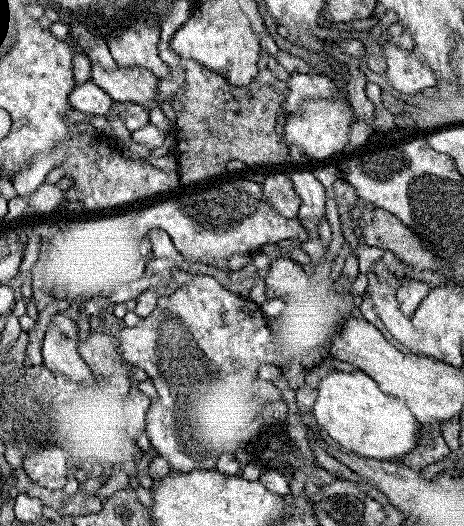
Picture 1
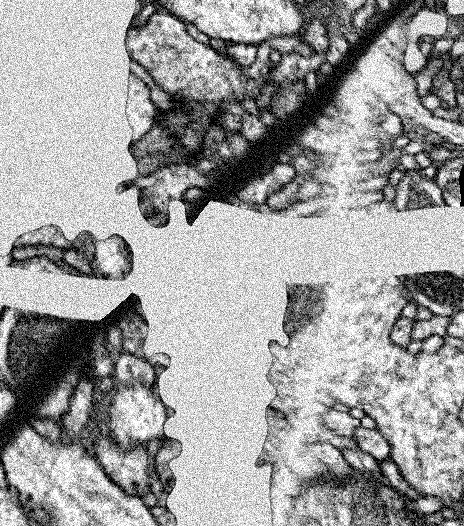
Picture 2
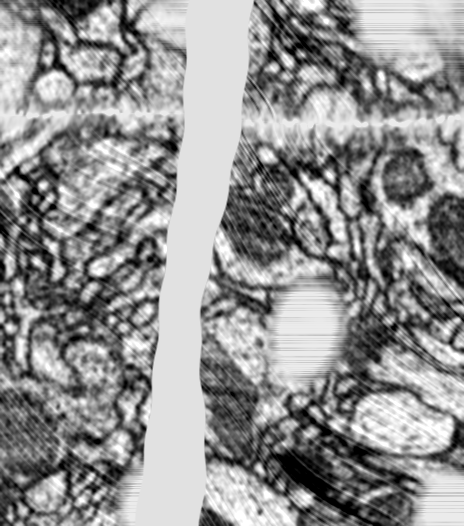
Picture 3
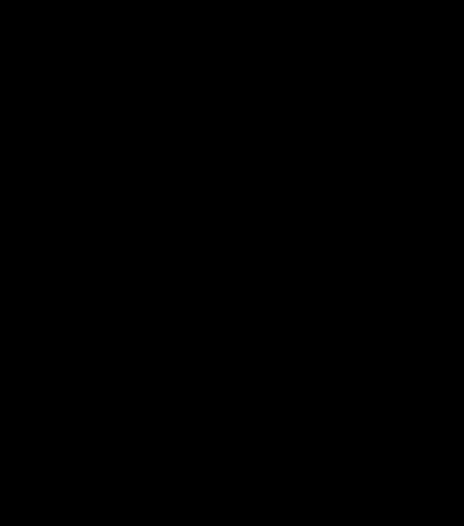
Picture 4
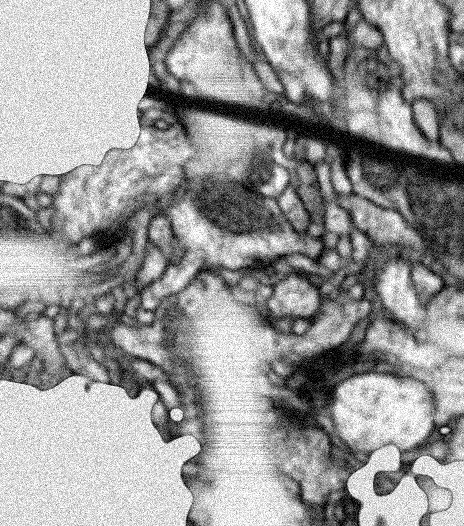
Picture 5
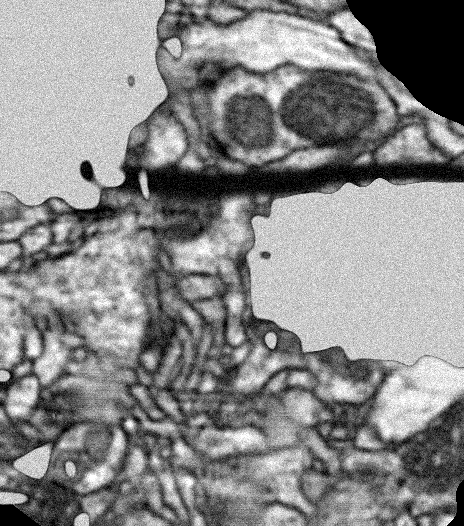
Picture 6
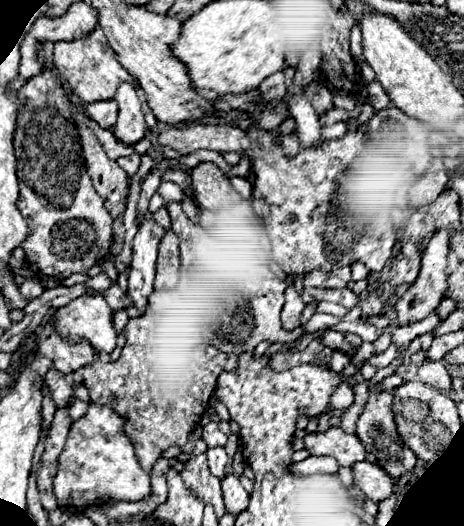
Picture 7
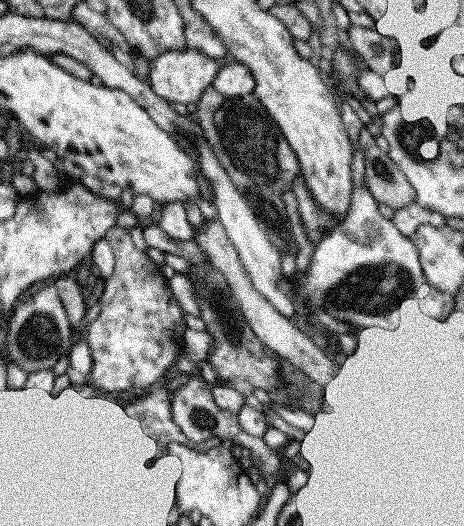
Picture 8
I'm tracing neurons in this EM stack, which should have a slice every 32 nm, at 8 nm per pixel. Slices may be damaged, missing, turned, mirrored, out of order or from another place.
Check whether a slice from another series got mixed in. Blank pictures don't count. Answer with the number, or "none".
8

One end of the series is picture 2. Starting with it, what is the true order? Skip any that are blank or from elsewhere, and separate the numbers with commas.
2, 5, 6, 7, 1, 3

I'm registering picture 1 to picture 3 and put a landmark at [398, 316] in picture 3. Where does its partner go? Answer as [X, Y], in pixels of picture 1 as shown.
[368, 284]

